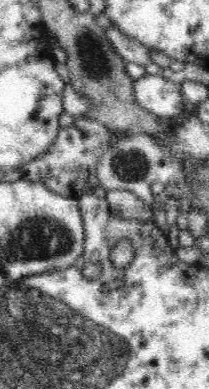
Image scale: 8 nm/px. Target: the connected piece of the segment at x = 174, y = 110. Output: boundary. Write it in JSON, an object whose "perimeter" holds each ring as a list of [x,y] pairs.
{"perimeter":[[[145,73],[134,80],[134,99],[141,108],[159,118],[170,119],[183,112],[180,84],[160,75]]]}

